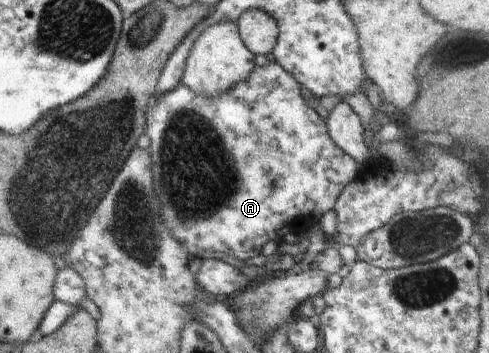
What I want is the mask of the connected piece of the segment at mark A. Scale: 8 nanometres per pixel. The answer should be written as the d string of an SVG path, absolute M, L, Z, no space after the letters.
M270 61L263 66L255 65L250 76L244 82L238 82L232 90L226 90L226 94L206 96L206 94L198 94L180 83L174 90L164 92L162 98L154 97L147 108L145 134L150 139L148 150L152 162L152 166L150 166L152 188L156 194L154 198L158 200L158 206L160 206L162 226L166 226L166 230L193 255L203 250L209 250L246 261L260 256L263 246L270 241L282 244L286 234L303 237L313 227L319 225L322 216L328 210L334 209L334 204L338 201L342 190L350 182L354 182L361 172L358 170L360 166L346 152L342 152L338 146L334 145L328 135L324 120L321 120L320 116L312 108L309 108L302 98L301 86L298 82L277 63Z

